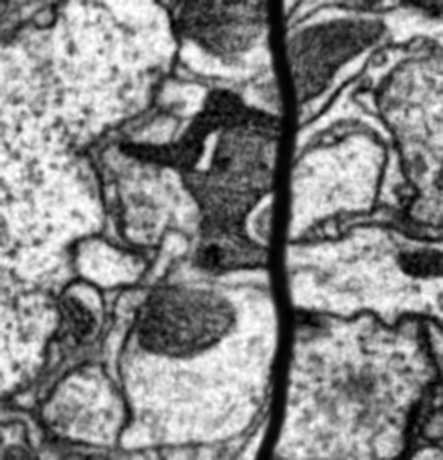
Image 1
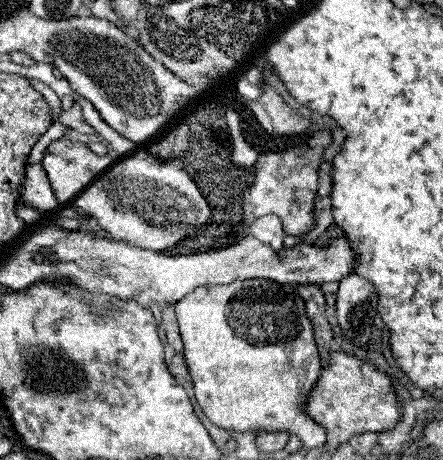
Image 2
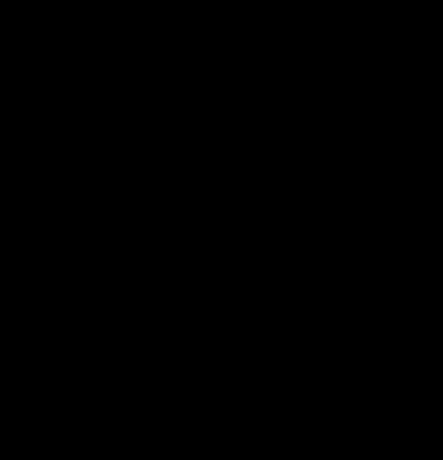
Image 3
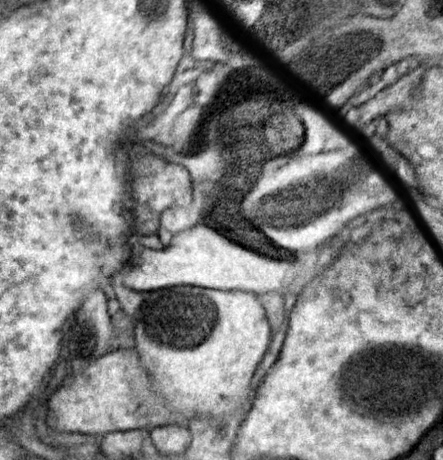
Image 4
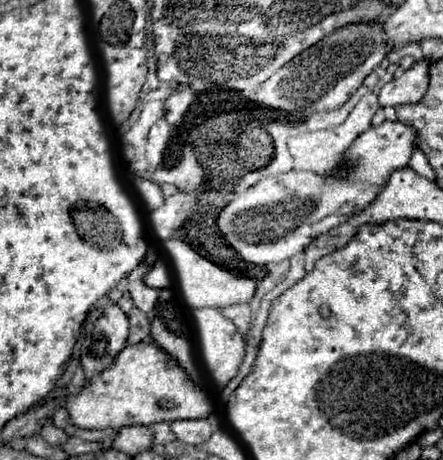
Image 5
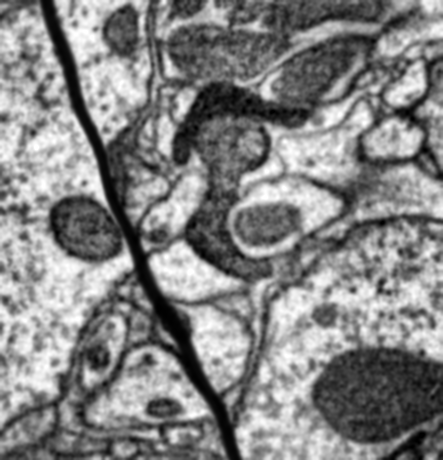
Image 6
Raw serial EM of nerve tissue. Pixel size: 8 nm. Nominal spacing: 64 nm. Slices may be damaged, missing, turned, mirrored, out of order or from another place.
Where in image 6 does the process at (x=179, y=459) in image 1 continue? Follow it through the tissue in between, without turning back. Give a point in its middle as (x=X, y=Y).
(x=186, y=436)

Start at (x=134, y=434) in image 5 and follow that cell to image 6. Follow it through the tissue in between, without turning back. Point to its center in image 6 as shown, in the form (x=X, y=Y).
(x=123, y=450)

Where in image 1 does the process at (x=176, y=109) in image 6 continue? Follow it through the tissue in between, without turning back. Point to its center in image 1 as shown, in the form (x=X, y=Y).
(x=182, y=99)

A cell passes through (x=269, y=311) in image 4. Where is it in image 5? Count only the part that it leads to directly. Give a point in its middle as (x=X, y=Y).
(x=241, y=315)

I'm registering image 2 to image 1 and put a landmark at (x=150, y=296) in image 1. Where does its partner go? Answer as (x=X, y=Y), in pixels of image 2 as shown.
(x=291, y=286)

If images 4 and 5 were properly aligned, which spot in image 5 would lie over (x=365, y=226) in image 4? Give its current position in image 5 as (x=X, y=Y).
(x=341, y=241)

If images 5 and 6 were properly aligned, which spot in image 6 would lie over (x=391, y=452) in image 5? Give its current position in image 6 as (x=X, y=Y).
(x=392, y=451)

